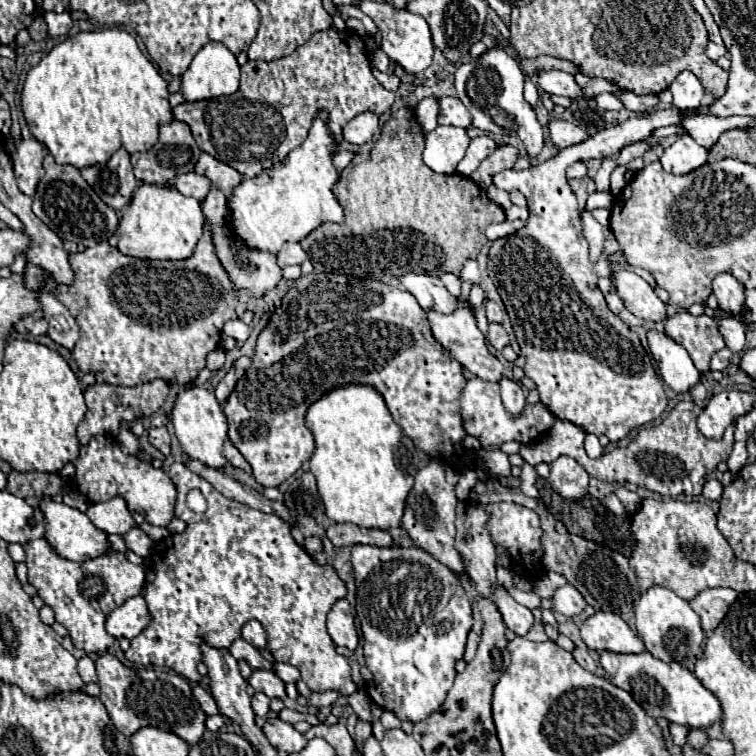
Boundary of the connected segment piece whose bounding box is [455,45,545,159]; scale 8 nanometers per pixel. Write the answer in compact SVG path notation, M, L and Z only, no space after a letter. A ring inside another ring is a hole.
M493 45L487 53L467 65L459 65L455 73L457 97L471 113L471 125L495 135L517 135L525 145L527 157L537 159L545 137L535 111L523 97L523 81L519 63L501 45Z

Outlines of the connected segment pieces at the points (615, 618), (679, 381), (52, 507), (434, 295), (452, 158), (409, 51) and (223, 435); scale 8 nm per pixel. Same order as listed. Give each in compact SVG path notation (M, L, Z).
M599 611L581 625L581 639L593 651L643 653L645 645L617 613Z
M649 331L649 349L653 359L659 365L661 379L675 391L675 393L689 393L701 379L701 373L691 363L687 351L669 339L663 331Z
M43 501L41 503L41 511L45 515L45 539L49 541L49 545L65 559L69 561L87 561L87 559L95 559L99 555L109 555L113 553L113 547L107 539L107 533L97 529L89 517L85 513L81 513L79 509L73 509L65 503L55 503L55 501Z
M409 273L409 275L401 277L401 285L417 297L417 301L423 309L451 313L451 311L457 311L459 307L467 307L469 311L473 311L473 307L467 299L453 297L437 277Z
M435 127L425 135L423 161L435 173L453 175L469 145L469 135L461 127Z
M363 1L359 3L359 9L369 15L375 25L379 27L383 39L381 39L381 49L387 53L389 59L393 59L397 65L401 65L407 73L411 75L421 75L433 59L433 41L429 33L429 25L421 15L413 15L409 11L397 11L389 3L375 3L375 1Z
M191 387L181 391L175 399L171 421L183 451L191 459L201 461L207 467L223 467L227 463L223 455L223 443L227 439L227 419L225 419L223 407L217 403L211 391L207 391L205 387Z

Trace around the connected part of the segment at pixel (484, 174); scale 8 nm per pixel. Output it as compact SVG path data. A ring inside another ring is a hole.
M501 145L489 157L485 157L481 161L481 165L469 175L469 179L485 189L485 181L489 181L499 171L511 169L513 163L517 161L517 157L519 157L519 151L513 145Z

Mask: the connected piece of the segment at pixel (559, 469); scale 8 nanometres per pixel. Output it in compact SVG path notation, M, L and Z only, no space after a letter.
M561 455L551 463L551 475L547 477L553 491L557 491L567 501L577 501L587 495L589 475L571 457Z

